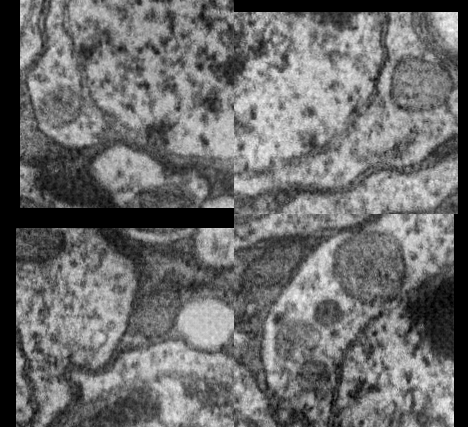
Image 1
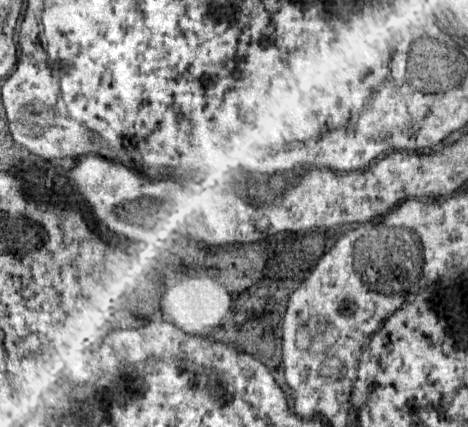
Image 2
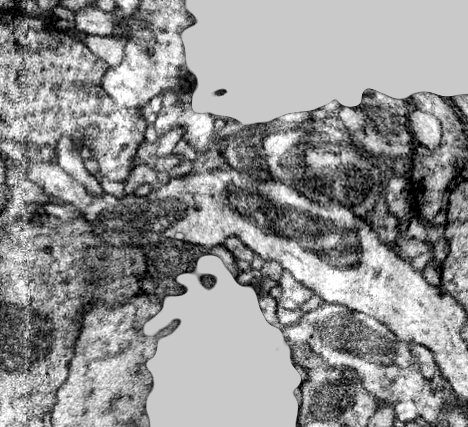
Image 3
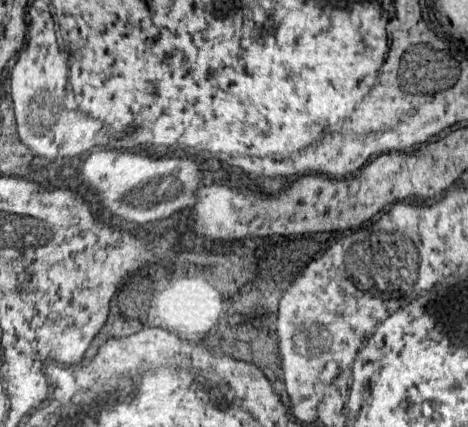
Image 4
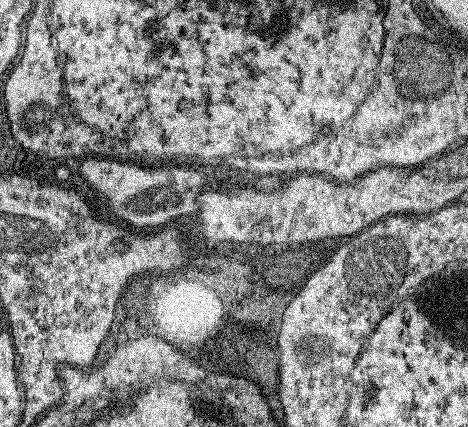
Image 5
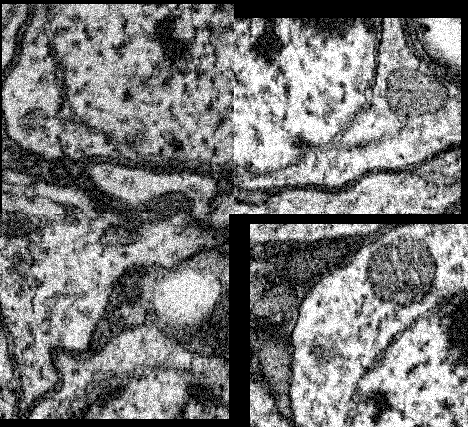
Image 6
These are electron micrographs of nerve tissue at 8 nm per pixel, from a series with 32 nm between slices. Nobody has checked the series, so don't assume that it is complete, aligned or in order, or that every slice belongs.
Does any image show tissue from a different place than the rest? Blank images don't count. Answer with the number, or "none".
3

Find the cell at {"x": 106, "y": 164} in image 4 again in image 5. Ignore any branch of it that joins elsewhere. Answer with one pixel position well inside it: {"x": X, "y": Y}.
{"x": 146, "y": 197}

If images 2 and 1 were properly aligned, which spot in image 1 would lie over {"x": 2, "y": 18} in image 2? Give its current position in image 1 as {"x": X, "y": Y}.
{"x": 28, "y": 7}

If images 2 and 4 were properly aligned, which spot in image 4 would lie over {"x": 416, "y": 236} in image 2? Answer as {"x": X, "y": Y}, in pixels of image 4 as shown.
{"x": 410, "y": 243}

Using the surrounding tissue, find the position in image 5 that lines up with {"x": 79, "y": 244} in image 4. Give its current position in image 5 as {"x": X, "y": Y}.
{"x": 81, "y": 246}

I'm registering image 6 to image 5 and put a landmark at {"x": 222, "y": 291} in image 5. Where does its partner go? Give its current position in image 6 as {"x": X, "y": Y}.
{"x": 222, "y": 271}

